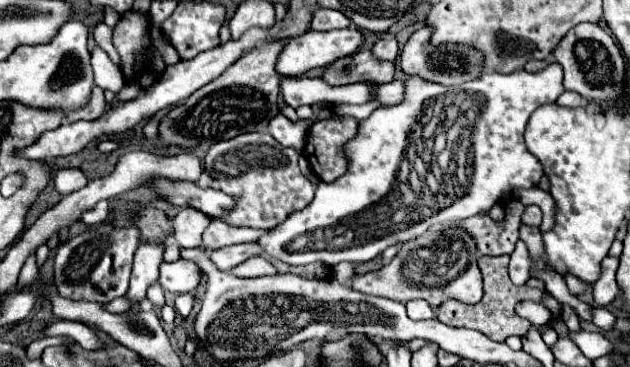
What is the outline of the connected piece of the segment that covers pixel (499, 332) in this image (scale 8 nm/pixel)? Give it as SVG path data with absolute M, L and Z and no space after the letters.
M509 255L481 257L479 259L479 269L481 269L481 275L483 275L483 299L475 305L469 305L469 303L457 301L457 299L447 299L437 307L437 319L445 325L451 325L451 327L467 327L467 329L481 331L491 341L505 341L509 335L523 337L531 329L531 323L515 313L515 305L519 301L531 299L531 301L543 303L551 311L551 317L559 317L561 315L559 301L547 289L535 289L535 287L527 287L527 285L513 285L509 281L509 275L507 275L507 263L509 263Z

